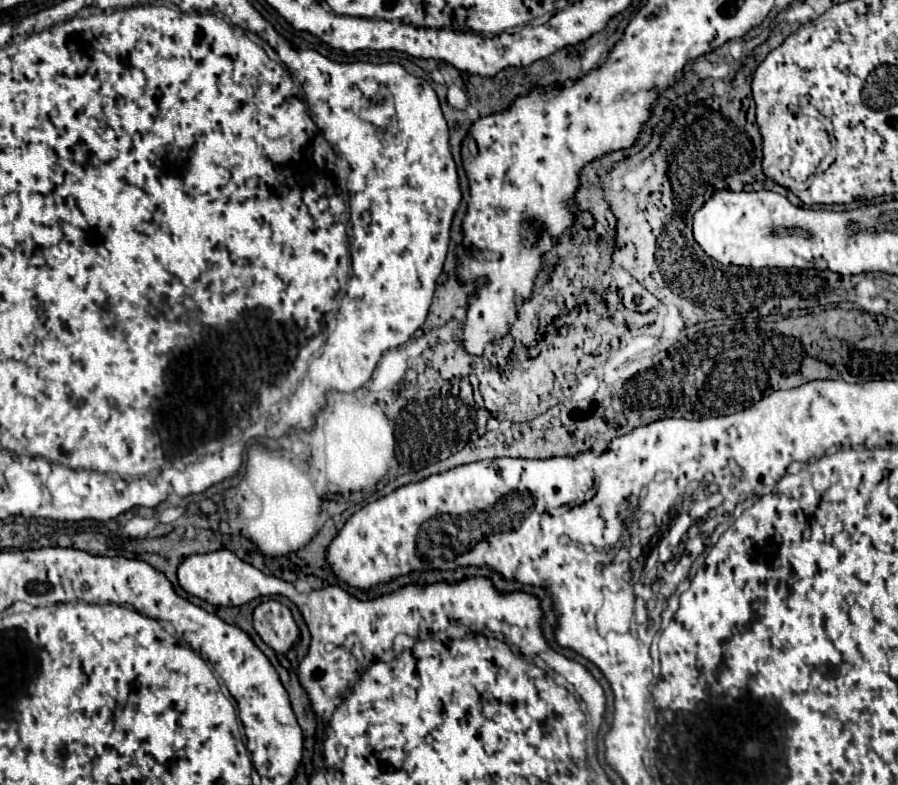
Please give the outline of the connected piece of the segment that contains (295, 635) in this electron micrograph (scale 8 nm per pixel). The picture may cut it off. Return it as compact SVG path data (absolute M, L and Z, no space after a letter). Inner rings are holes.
M265 601L253 613L255 631L277 653L287 653L299 643L299 627L291 611L279 601Z

